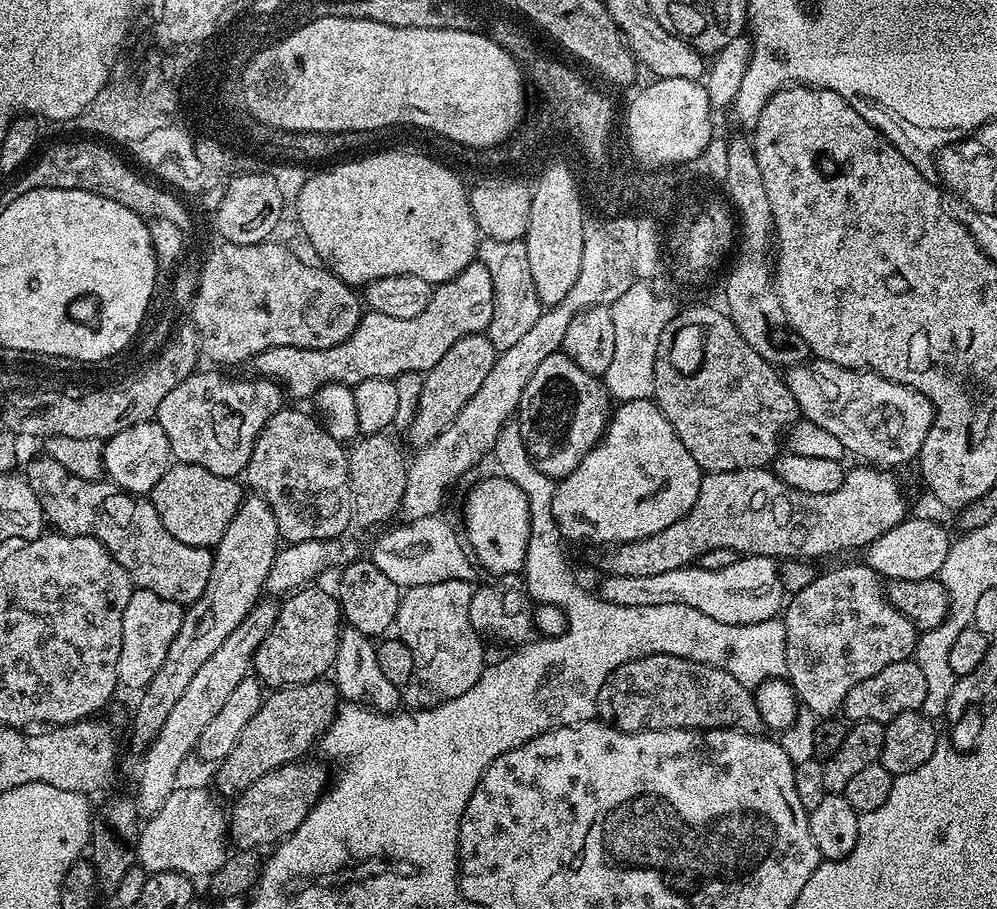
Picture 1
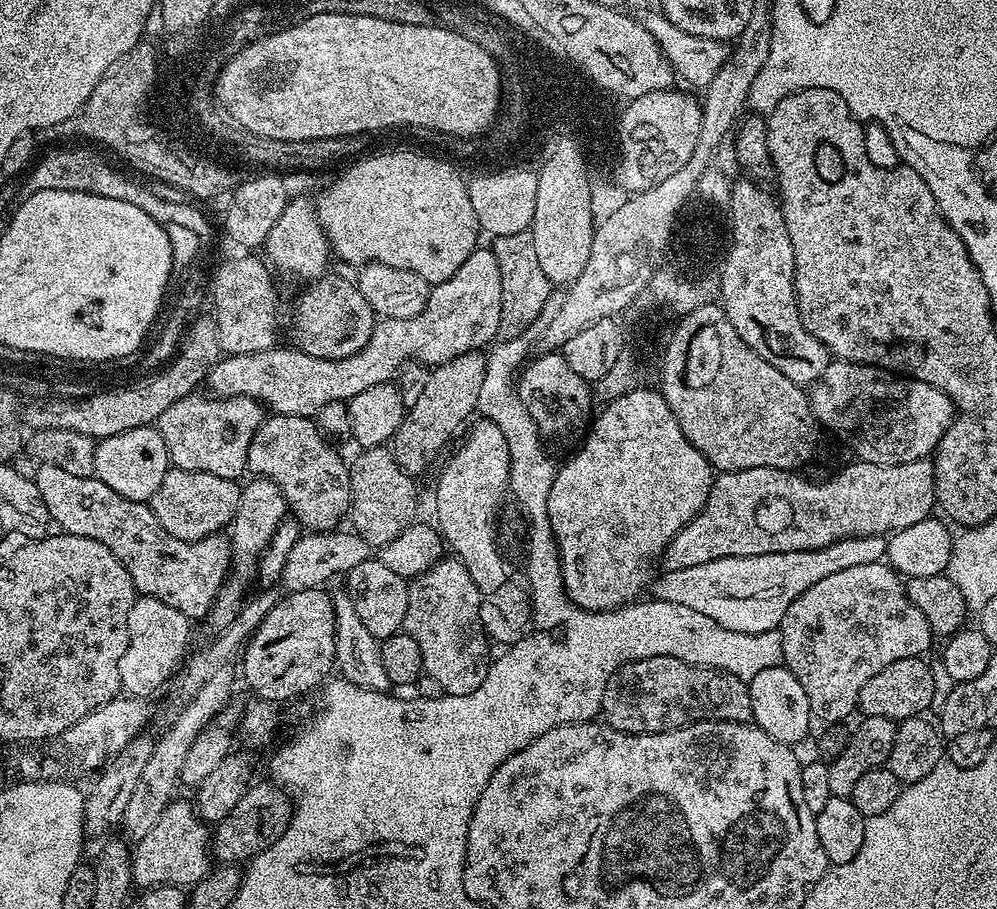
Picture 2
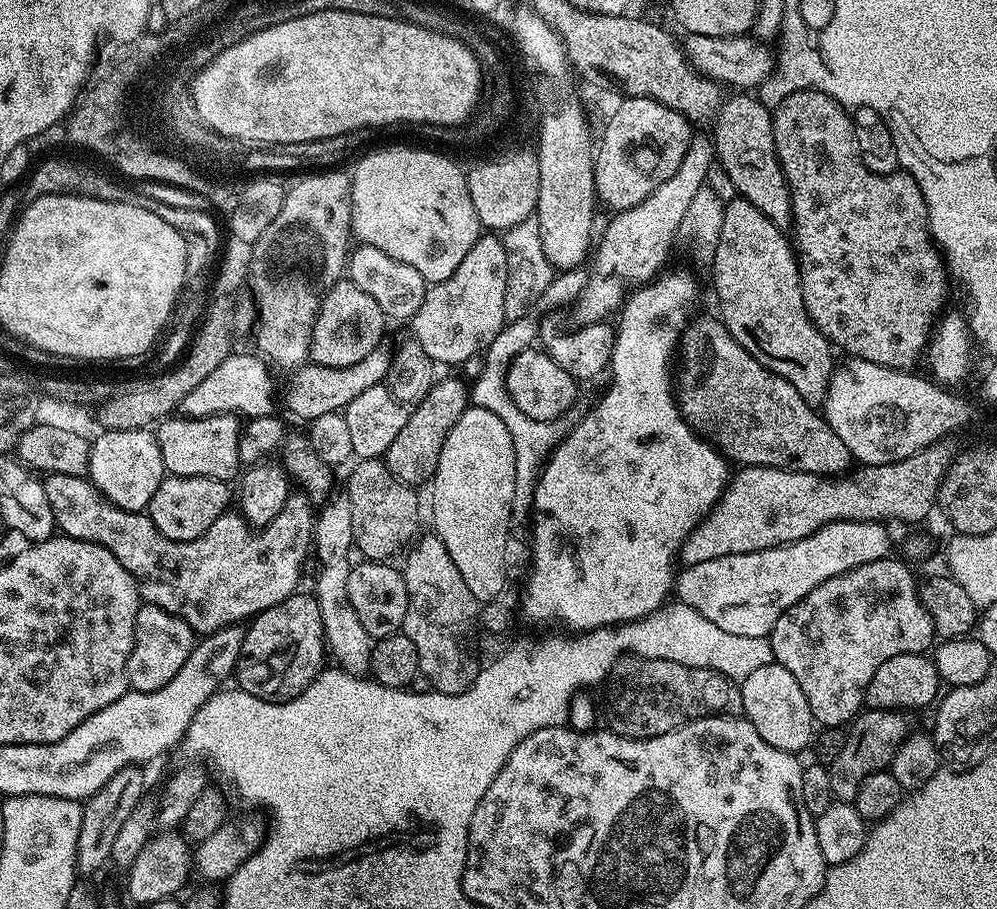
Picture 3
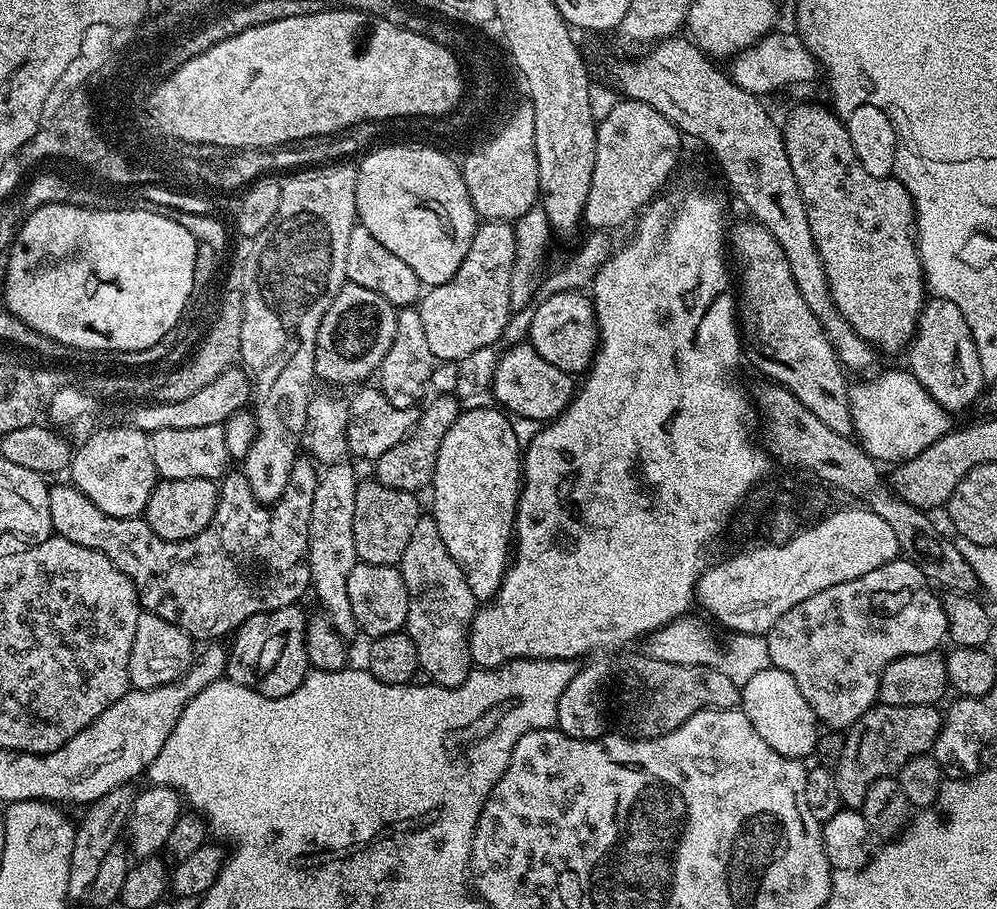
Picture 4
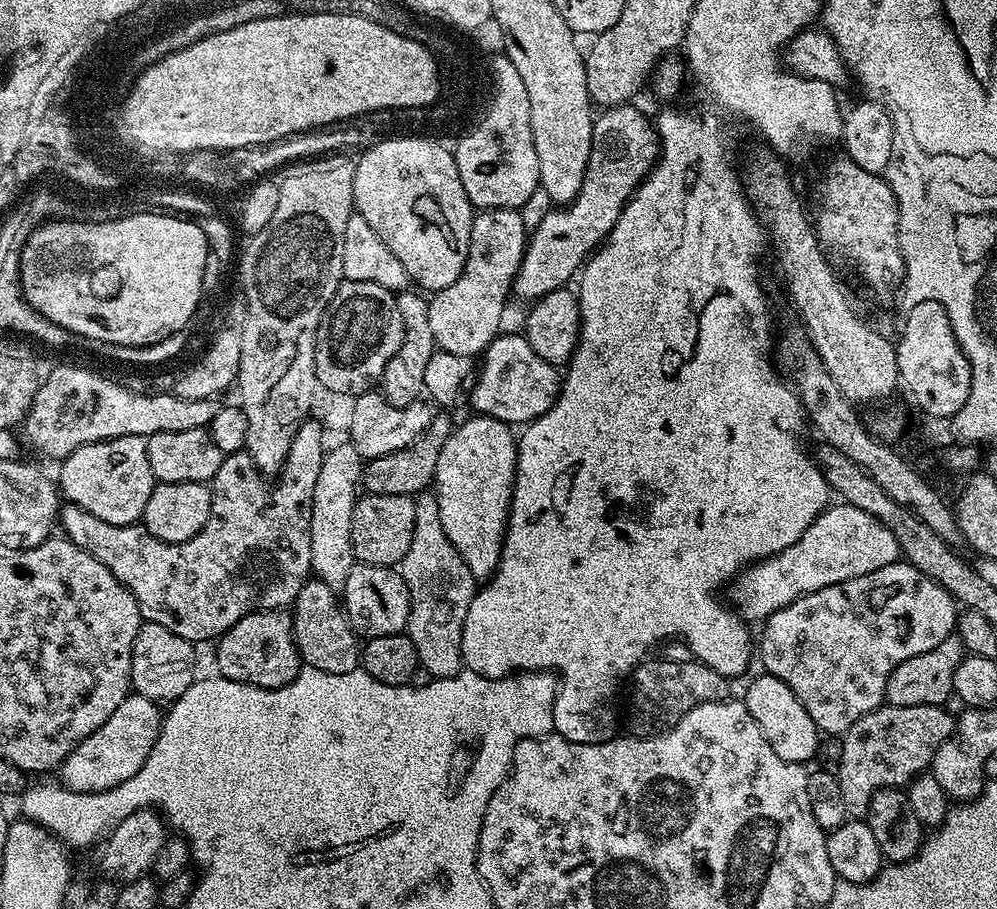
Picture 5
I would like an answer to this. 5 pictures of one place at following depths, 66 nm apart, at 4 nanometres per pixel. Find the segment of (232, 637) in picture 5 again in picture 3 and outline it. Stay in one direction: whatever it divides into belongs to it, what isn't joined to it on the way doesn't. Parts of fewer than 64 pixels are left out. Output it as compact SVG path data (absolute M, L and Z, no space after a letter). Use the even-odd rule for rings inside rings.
M294 594L278 602L278 606L270 606L270 610L262 610L251 618L245 630L245 641L242 642L242 650L234 671L234 679L240 683L237 684L239 691L249 692L275 704L284 704L302 694L302 690L306 690L306 686L310 686L310 682L314 682L314 678L320 675L325 667L324 656L326 660L322 613L318 610L315 595L300 595Z

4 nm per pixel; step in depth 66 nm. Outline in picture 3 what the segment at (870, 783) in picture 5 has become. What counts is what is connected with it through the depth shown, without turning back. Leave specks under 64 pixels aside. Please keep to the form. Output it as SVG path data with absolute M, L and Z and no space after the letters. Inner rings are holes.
M874 708L861 711L860 715L852 721L847 729L846 746L842 746L838 758L834 758L827 765L830 790L837 801L855 801L858 786L862 786L862 782L870 778L870 774L883 772L891 765L898 746L902 746L902 742L910 734L908 720L904 716L907 715L903 711L891 712Z

